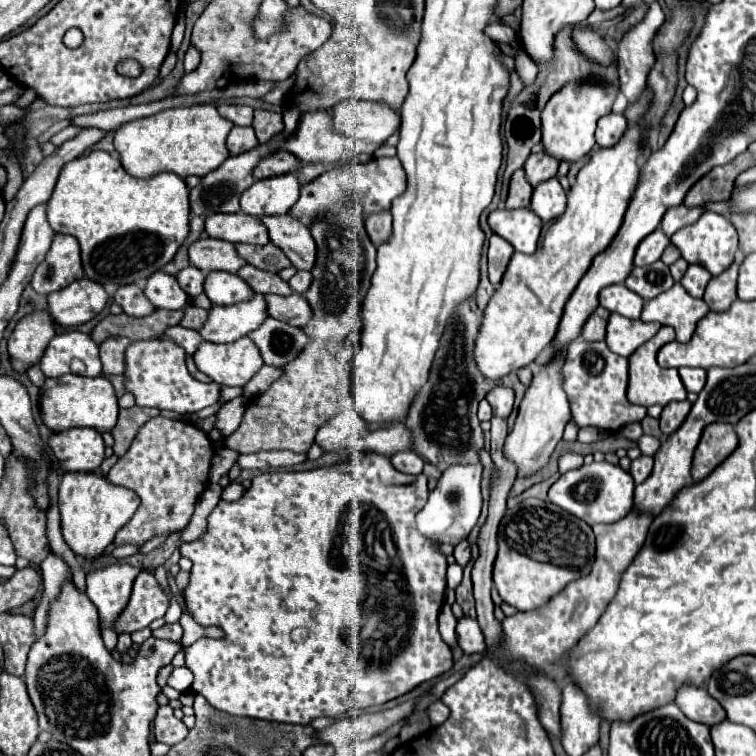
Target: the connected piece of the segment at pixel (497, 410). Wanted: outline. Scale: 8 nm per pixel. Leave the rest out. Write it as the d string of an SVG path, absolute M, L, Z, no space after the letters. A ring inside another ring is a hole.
M498 386L486 398L488 398L490 406L492 406L494 416L498 416L498 418L508 418L510 416L512 404L514 404L514 392L510 388Z

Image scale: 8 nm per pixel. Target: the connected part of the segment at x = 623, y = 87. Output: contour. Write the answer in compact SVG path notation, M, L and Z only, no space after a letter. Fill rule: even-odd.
M652 2L646 18L634 26L618 44L618 80L620 92L626 96L628 106L646 90L646 76L654 64L652 38L664 22L664 12L658 2Z

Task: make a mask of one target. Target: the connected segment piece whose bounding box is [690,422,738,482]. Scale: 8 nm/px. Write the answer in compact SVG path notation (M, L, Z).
M712 422L704 428L702 438L696 446L694 458L692 458L692 480L700 482L706 478L724 458L728 458L734 448L738 446L736 432L732 424L726 422Z

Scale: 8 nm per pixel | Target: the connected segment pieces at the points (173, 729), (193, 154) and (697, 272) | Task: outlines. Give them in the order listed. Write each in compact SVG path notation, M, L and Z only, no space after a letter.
M160 706L158 714L154 718L154 738L156 742L164 742L168 746L174 746L182 742L188 736L188 728L182 720L178 720L170 706Z
M214 104L168 108L158 114L122 124L114 132L114 148L130 176L150 178L158 172L174 172L180 178L206 176L228 158L226 136L232 122L224 120Z
M690 264L688 270L686 270L686 274L682 276L680 284L690 292L690 296L702 298L704 288L706 288L706 284L708 284L710 278L712 278L712 274L710 274L704 266L700 266L700 264Z

